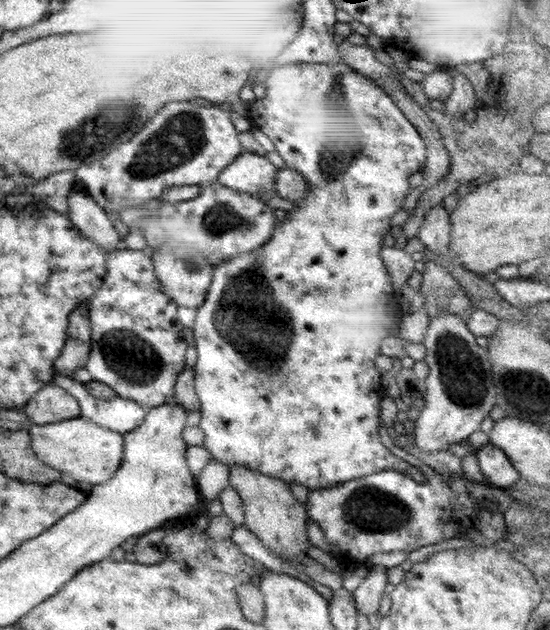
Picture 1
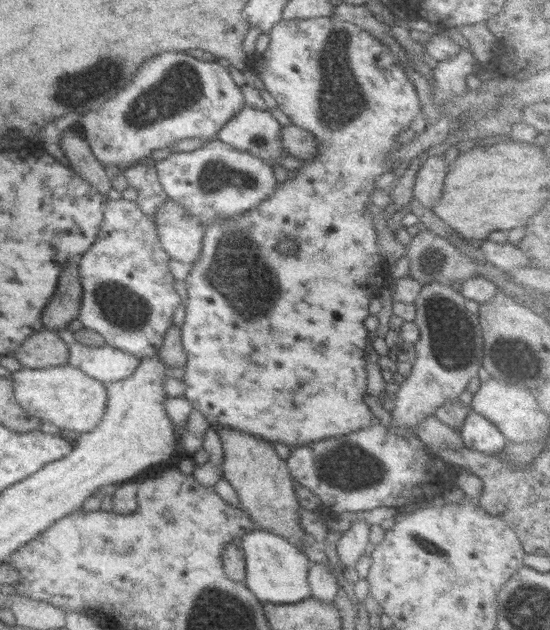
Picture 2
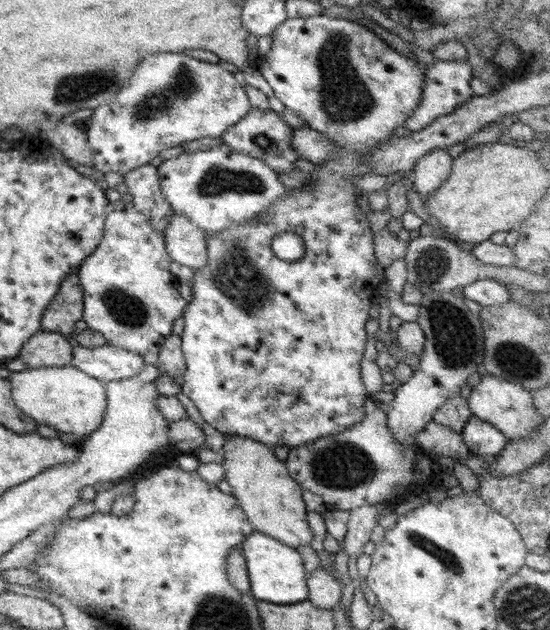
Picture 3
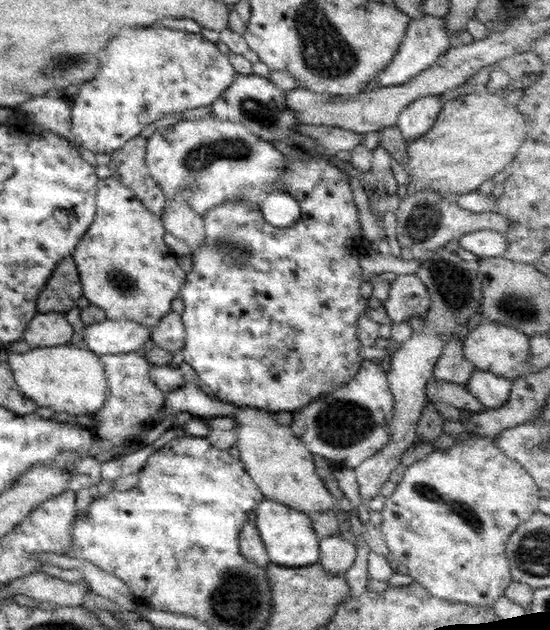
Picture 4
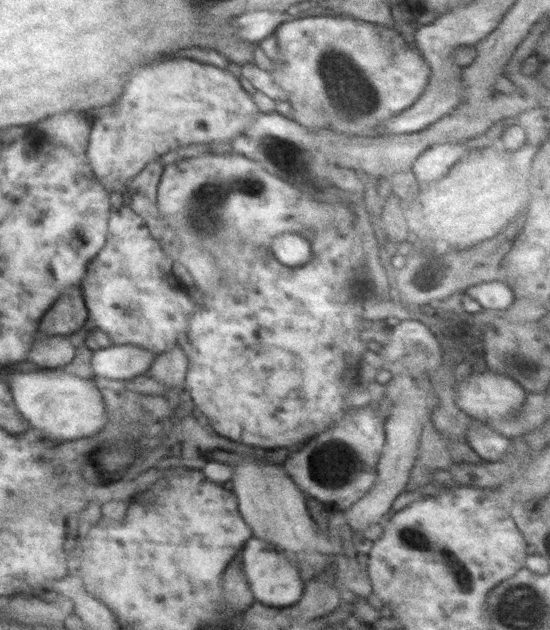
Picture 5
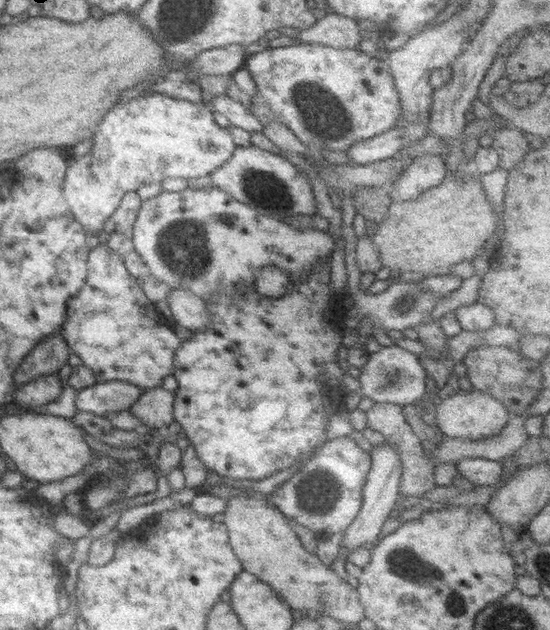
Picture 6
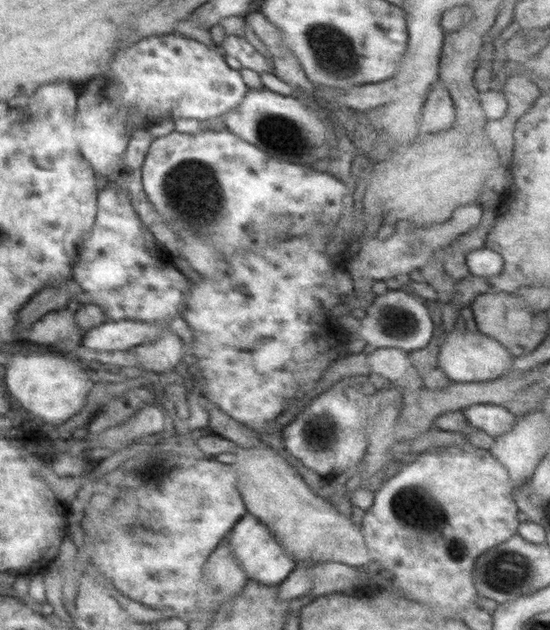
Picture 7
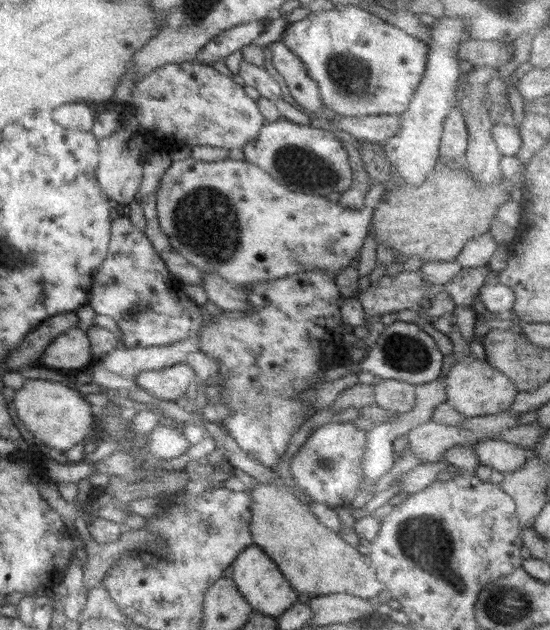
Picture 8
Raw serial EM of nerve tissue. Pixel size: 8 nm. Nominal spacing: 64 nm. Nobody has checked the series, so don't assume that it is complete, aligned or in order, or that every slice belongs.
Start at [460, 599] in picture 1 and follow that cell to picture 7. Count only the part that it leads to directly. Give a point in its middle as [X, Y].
[428, 525]

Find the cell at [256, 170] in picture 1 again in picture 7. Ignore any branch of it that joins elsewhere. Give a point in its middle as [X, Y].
[285, 129]

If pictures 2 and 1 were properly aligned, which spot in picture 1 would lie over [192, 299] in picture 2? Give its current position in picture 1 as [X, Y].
[203, 347]

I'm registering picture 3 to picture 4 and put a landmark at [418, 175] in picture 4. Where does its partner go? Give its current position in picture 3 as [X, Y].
[429, 223]

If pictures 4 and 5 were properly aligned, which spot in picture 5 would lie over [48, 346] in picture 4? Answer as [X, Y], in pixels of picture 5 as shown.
[48, 367]

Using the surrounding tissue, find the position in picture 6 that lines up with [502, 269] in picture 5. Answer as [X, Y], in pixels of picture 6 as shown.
[481, 291]

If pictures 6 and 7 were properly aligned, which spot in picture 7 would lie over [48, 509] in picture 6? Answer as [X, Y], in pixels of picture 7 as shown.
[52, 447]

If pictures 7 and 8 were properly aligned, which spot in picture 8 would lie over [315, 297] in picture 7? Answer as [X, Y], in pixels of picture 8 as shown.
[326, 327]

